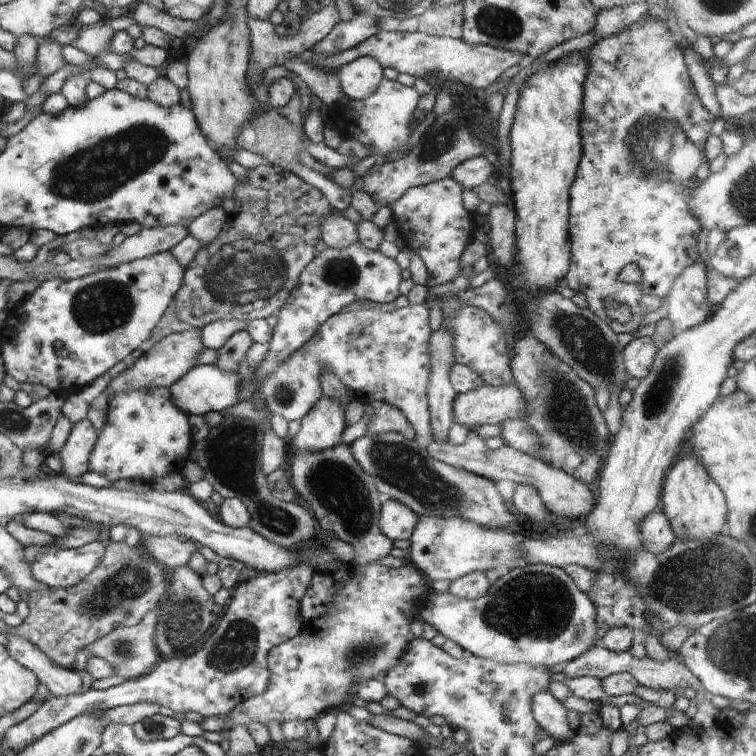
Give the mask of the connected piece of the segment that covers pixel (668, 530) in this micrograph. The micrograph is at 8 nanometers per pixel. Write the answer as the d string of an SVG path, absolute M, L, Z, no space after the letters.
M661 507L650 512L639 528L642 535L642 545L647 551L654 554L668 550L677 537Z

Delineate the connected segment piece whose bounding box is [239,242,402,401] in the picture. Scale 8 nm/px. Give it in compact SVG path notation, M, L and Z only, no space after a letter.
M358 242L351 244L343 249L335 249L327 247L302 270L300 273L298 284L290 291L290 296L282 305L277 315L278 322L272 331L269 342L269 349L260 362L259 367L253 370L249 377L242 377L239 398L244 401L250 401L258 393L261 392L262 383L267 376L273 374L275 369L289 359L301 346L304 346L318 332L322 323L325 323L332 315L339 313L344 306L348 306L354 300L372 300L372 302L388 303L394 302L399 297L398 286L402 281L401 266L396 259L384 256L380 251L364 248L363 244Z

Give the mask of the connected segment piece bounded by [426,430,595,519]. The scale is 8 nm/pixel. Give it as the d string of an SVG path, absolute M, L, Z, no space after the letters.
M469 430L469 436L465 443L453 445L449 441L432 441L427 446L428 454L436 460L444 461L453 467L463 468L475 475L498 480L510 480L516 484L534 485L544 506L554 517L579 519L580 516L588 516L595 507L592 492L586 483L566 474L562 469L554 468L540 460L538 457L520 452L506 444L499 449L490 451L484 439L481 439L474 430Z

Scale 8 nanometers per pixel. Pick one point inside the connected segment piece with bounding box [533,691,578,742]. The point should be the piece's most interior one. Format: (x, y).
(551, 714)

